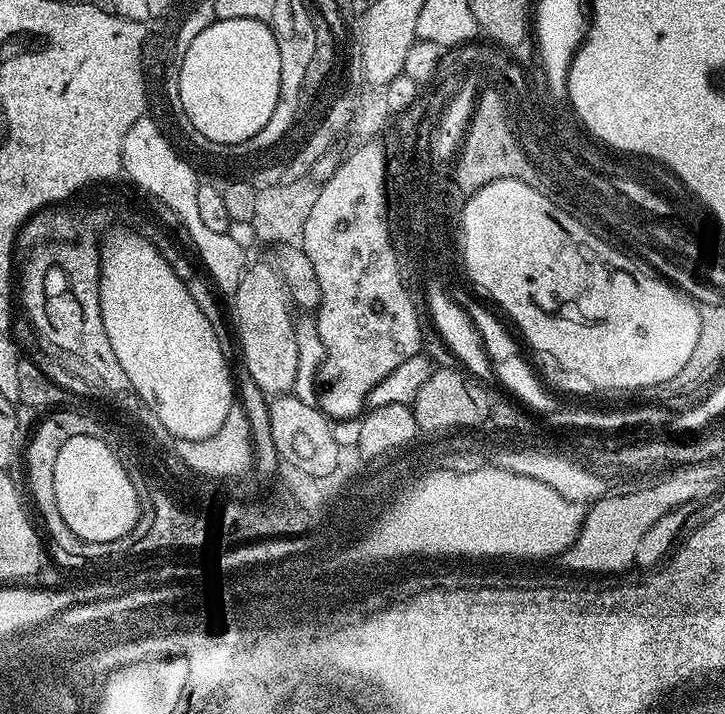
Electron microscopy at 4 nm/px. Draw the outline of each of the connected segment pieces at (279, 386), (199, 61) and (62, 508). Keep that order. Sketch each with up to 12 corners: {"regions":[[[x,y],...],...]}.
{"regions":[[[255,264],[231,297],[243,367],[275,398],[296,386],[294,308]],[[214,19],[180,61],[186,118],[236,144],[273,123],[274,34]],[[69,436],[58,514],[80,539],[120,542],[136,516],[111,448]]]}

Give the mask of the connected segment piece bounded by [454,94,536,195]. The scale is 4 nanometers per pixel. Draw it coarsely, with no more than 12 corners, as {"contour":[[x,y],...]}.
{"contour":[[500,96],[476,102],[454,164],[472,195],[536,180],[508,136]]}

